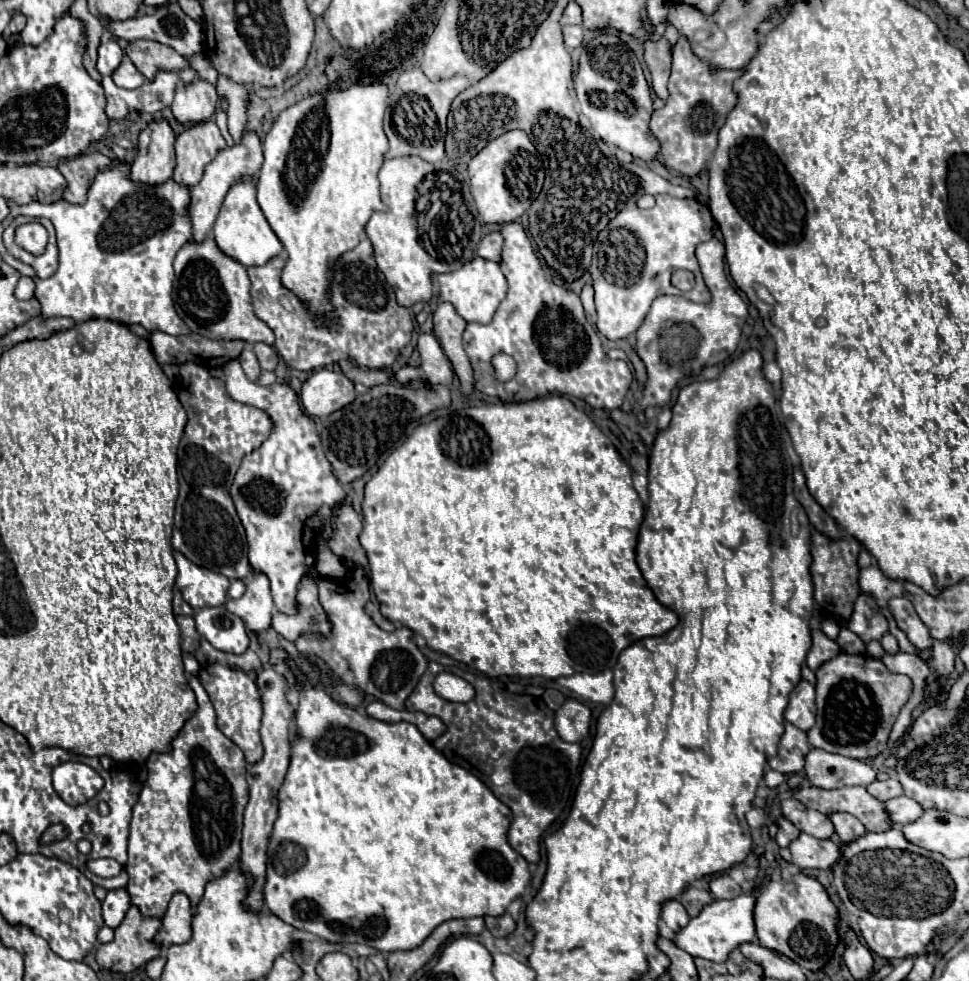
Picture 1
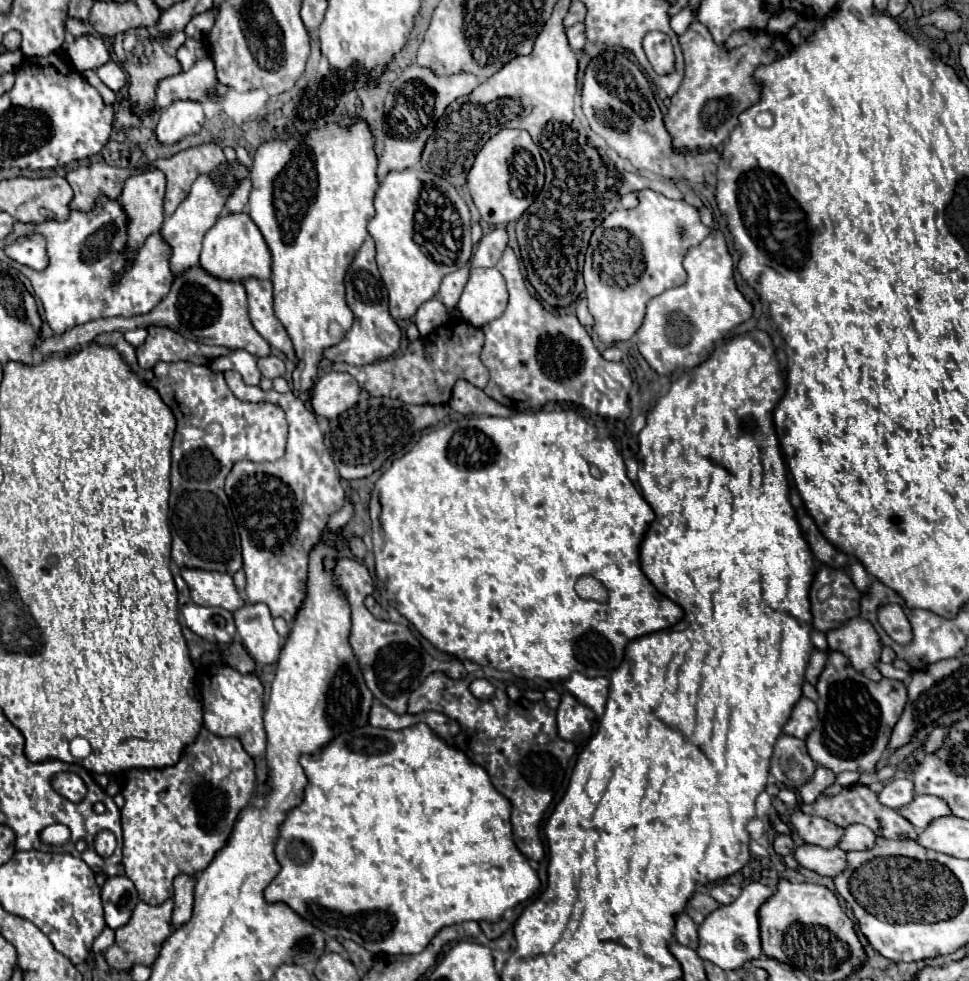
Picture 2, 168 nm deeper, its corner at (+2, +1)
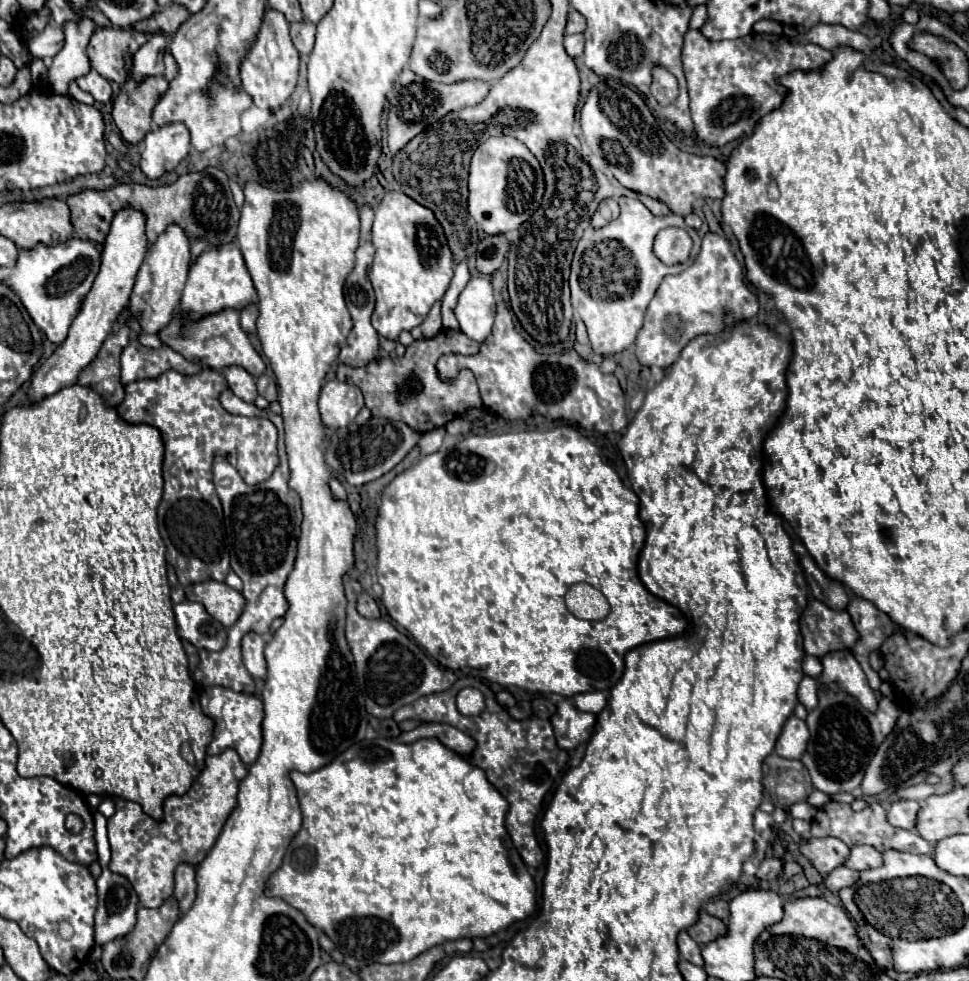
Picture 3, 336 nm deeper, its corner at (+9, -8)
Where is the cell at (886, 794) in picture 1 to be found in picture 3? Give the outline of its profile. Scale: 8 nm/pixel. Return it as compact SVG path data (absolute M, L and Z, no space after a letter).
M895 801L887 811L887 819L895 827L915 829L919 809L921 809L921 805L917 801Z

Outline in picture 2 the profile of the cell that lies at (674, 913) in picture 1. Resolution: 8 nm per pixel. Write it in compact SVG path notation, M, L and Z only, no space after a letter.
M680 912L676 916L676 926L674 926L674 938L688 946L688 948L696 948L698 946L698 934L696 934L696 924L692 922L692 918L686 912Z

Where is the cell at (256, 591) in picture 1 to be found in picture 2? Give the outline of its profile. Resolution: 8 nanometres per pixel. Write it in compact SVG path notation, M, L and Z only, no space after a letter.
M246 602L242 608L234 612L234 622L244 648L256 662L272 664L278 660L282 648L280 636L274 630L270 610L264 602Z

